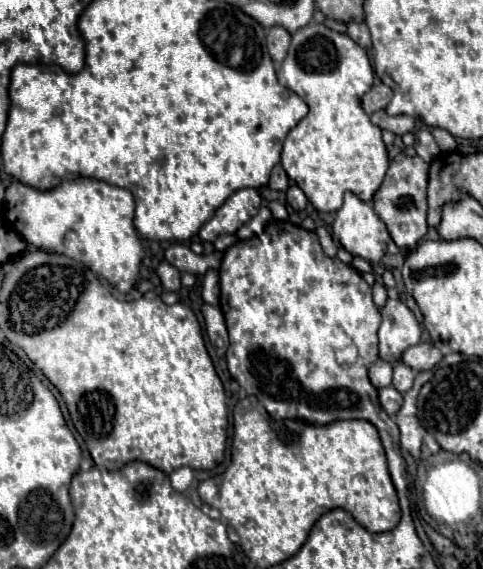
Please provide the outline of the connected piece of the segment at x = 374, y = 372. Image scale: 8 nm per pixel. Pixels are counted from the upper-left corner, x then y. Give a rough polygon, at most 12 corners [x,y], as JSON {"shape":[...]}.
{"shape":[[376,359],[368,371],[374,387],[388,387],[392,365]]}

